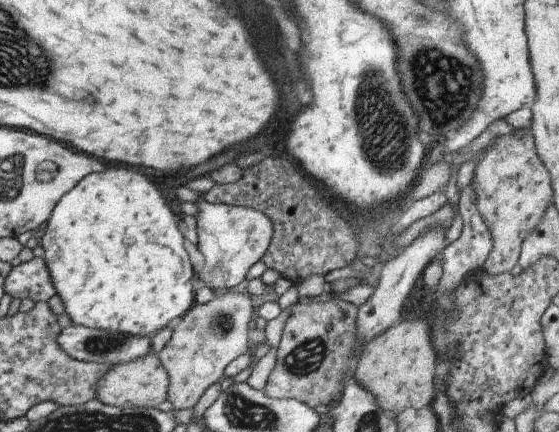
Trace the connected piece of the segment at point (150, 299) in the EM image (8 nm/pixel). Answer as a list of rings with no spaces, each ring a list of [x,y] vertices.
[[[109,167],[103,173],[91,173],[89,177],[83,177],[61,201],[55,205],[51,217],[45,227],[42,247],[45,250],[45,264],[47,265],[54,289],[61,297],[65,305],[65,312],[69,314],[73,325],[86,326],[87,328],[98,328],[103,330],[114,330],[120,333],[133,334],[134,336],[153,336],[167,325],[177,322],[184,313],[187,313],[195,303],[193,293],[193,265],[191,259],[185,250],[183,235],[179,231],[179,225],[175,221],[175,215],[165,201],[163,193],[141,173],[125,169],[125,167]]]

